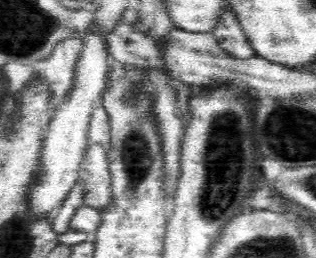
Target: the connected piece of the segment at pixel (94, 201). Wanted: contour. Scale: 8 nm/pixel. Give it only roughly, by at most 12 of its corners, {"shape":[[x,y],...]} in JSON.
{"shape":[[91,144],[81,164],[85,206],[113,204],[109,156]]}

